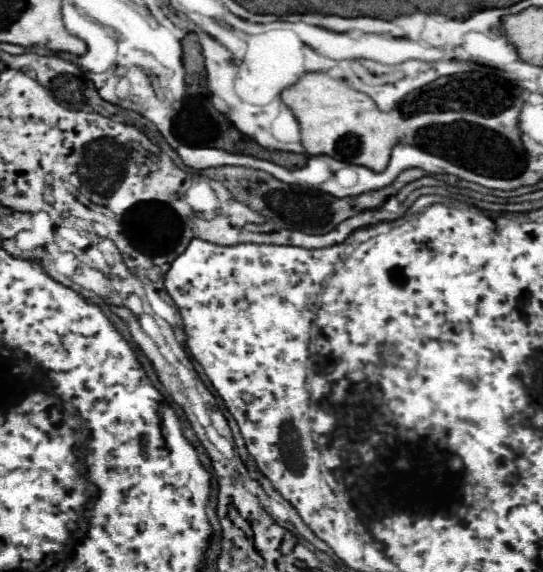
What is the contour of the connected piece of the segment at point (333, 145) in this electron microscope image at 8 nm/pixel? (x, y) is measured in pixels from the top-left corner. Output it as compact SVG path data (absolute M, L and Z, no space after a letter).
M308 72L282 92L284 104L300 124L302 146L310 156L326 154L382 172L392 148L400 140L408 140L416 148L492 178L516 178L526 170L526 148L522 148L522 132L518 126L518 116L524 106L520 98L522 90L514 84L512 98L512 82L494 72L466 72L438 78L426 88L406 96L390 112L378 110L366 94L356 92L326 72Z

